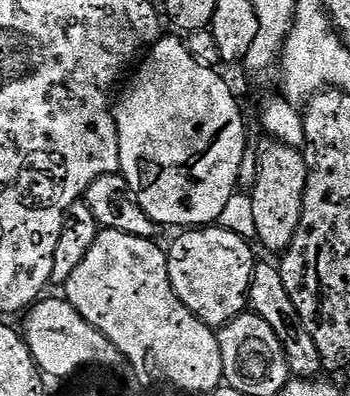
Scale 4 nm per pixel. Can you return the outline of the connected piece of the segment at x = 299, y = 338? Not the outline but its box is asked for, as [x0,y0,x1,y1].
[248,262,324,379]

